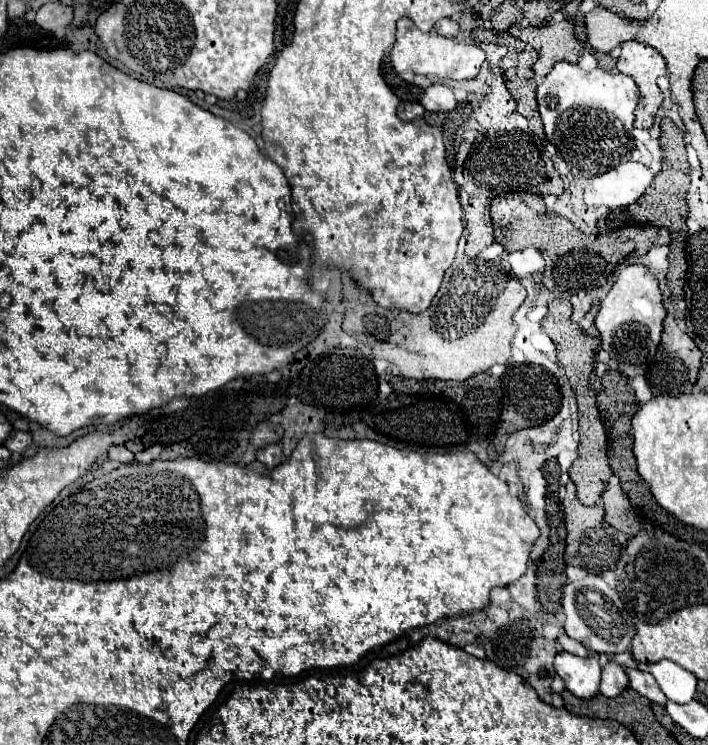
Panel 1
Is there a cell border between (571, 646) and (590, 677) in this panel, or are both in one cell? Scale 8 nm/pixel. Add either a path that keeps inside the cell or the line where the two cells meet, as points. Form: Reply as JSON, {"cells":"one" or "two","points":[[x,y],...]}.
{"cells":"two","points":[[563,651],[569,652],[570,654],[575,654],[576,656],[580,656],[580,658],[589,658],[589,656],[592,656],[601,659]]}

